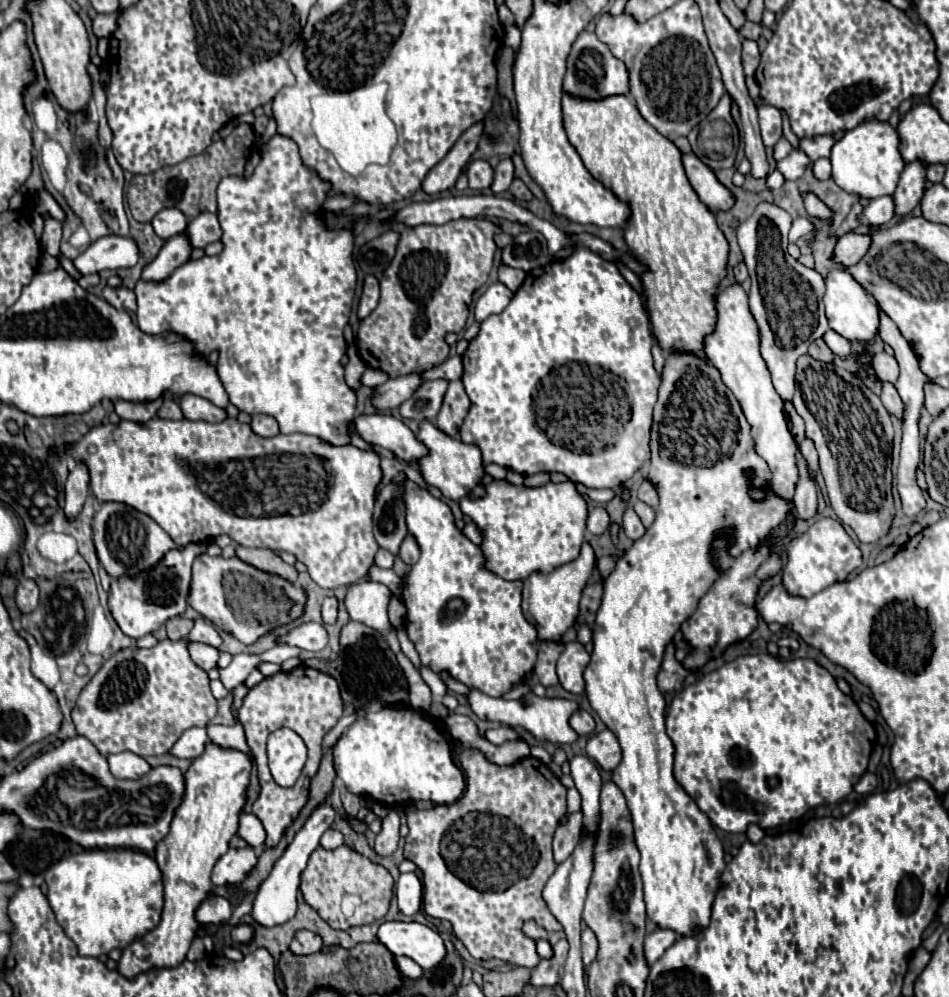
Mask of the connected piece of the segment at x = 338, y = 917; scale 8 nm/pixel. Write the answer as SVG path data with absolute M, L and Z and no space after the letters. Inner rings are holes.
M341 845L333 851L317 847L311 853L307 869L301 875L301 891L305 901L321 915L321 919L325 919L333 929L345 931L361 925L359 915L363 915L363 925L385 917L393 897L393 877L385 867L371 863L365 855L347 845ZM345 895L357 895L361 899L361 907L357 913L353 913L353 917L347 917L341 909Z

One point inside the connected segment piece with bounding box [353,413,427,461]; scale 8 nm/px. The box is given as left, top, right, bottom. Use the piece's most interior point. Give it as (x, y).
(381, 429)

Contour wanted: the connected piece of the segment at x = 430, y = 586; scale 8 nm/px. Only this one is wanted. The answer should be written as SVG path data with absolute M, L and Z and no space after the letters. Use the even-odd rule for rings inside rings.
M405 479L403 481L405 521L409 535L415 537L421 557L403 579L403 603L407 607L405 629L413 641L421 663L435 673L447 669L465 685L473 685L491 697L499 697L513 689L533 669L537 659L537 631L527 623L521 611L521 581L505 581L495 573L489 573L481 557L481 549L471 543L453 521L451 509L427 489Z

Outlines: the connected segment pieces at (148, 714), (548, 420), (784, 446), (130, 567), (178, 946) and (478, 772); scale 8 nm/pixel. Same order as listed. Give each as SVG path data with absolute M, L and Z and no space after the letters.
M197 619L193 629L187 637L179 641L163 639L151 649L139 649L139 647L127 647L111 655L103 667L93 675L93 679L83 687L81 691L81 707L79 699L73 707L73 723L77 729L77 735L89 739L101 755L121 753L121 751L133 751L141 757L149 755L165 755L171 751L173 743L183 735L183 731L191 727L207 727L207 723L217 713L217 699L213 697L209 689L209 677L207 673L197 667L187 651L189 643L205 643L205 645L221 645L221 637L217 635L215 627L207 623L205 619Z
M577 249L577 253L573 253L573 257L567 257L565 261L553 261L547 263L545 267L529 271L525 283L517 289L511 303L501 313L481 321L477 337L469 343L463 355L463 367L465 367L463 385L471 399L471 409L469 415L465 417L465 423L461 425L461 441L477 445L481 449L483 463L497 463L507 469L519 471L521 475L533 475L541 471L563 473L571 481L577 481L585 487L615 489L623 485L627 479L631 479L633 473L649 461L649 429L659 389L659 375L653 367L651 357L649 319L643 309L639 293L625 281L617 265L613 265L611 261L601 261L597 253L589 253L589 249Z
M729 285L725 289L719 289L715 295L715 307L717 307L717 321L715 331L709 333L703 339L703 351L707 359L721 371L721 377L725 385L733 391L737 401L741 403L741 409L751 423L751 433L755 441L757 453L767 461L769 469L773 471L771 489L785 499L793 497L793 489L797 483L797 465L795 465L795 451L793 437L787 429L787 421L783 415L783 399L773 389L769 369L765 359L761 357L761 335L757 321L749 309L747 293L741 285Z
M103 503L93 517L93 543L97 549L99 563L111 577L121 577L121 573L139 573L155 565L169 549L177 549L173 539L145 513L125 505L125 503Z
M207 743L205 753L197 757L185 773L185 799L175 811L169 835L155 849L155 861L163 875L165 905L161 921L155 929L123 949L117 967L123 977L135 977L137 973L143 973L151 967L177 967L185 959L199 927L195 911L213 889L213 865L229 849L229 839L237 833L239 813L245 805L245 791L249 785L249 773L251 761L247 753L221 749L213 743Z
M461 744L461 750L457 753L461 767L465 771L467 783L465 783L465 791L463 797L451 805L435 805L431 809L415 809L407 813L407 825L409 825L409 833L405 837L405 859L413 861L423 873L423 911L431 917L437 919L445 919L453 925L453 933L455 937L467 947L467 951L475 957L475 959L503 959L509 961L511 965L523 965L523 967L535 967L539 963L541 957L537 957L537 951L533 949L533 939L525 937L521 927L527 919L537 921L547 933L553 931L561 931L561 923L549 913L549 909L545 909L545 901L541 897L541 891L547 883L547 879L553 875L553 869L557 867L553 861L552 841L553 833L557 829L559 819L567 813L567 787L561 785L561 781L551 773L551 769L541 763L535 757L525 757L513 765L495 765L491 761L487 761L487 757L469 744Z

